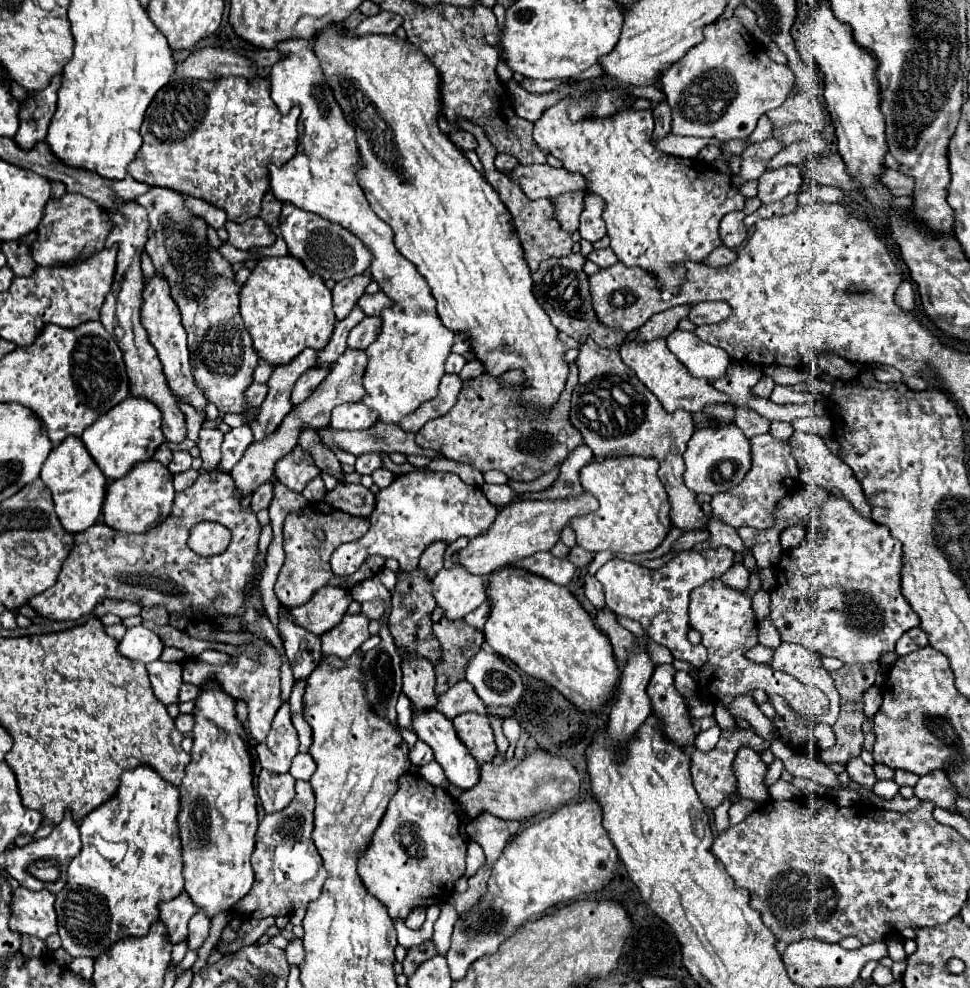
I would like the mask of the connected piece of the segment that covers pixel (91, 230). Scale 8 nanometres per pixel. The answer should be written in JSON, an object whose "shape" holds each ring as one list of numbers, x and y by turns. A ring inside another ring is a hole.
{"shape":[[64,194,58,200,50,200,44,208,44,218,36,228,38,238,32,244,32,256,40,266,52,267,74,262,78,258,86,258,104,246,104,240,110,232,110,220,96,202,80,196,80,194],[62,242,68,242,64,244]]}

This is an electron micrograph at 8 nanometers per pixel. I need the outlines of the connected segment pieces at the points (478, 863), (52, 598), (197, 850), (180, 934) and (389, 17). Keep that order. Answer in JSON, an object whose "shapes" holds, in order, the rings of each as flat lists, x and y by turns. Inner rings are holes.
{"shapes":[[[476,840,468,842,468,858,466,858,466,876,474,876,478,868,482,868,486,862,486,856,482,846]],[[216,472,200,474,198,480,190,488,176,492,172,514,160,526,146,530,144,534,120,534,104,522,98,522,98,524,90,526,88,530,76,534,76,546,64,560,58,582,52,588,48,588,46,592,32,598,30,606,48,620,76,620,84,614,90,614,92,608,96,606,96,602,100,602,104,598,120,598,120,600,136,602,142,608,164,606,170,614,178,612,190,620,216,622,218,618,240,618,242,632,246,632,248,624,258,622,264,612,262,594,258,590,260,570,254,564,254,560,260,552,258,538,260,538,260,522,256,518,256,512,252,512,250,506,246,506,246,508,242,506,242,494,240,494,240,490,236,490,232,476,216,474],[202,520,220,522,226,528,230,528,232,542,222,554,204,558,188,548,186,540,188,540,190,526,198,524]],[[210,678,198,692,194,708,194,746,192,760,186,766,186,776,182,778,182,810,180,810,180,838,182,838,182,858,184,858,184,892,190,894,192,902,214,916,222,910,230,910,238,900,242,900,254,882,254,872,250,866,250,856,254,850,254,834,258,830,258,798,254,790,254,764,248,752,248,736,242,722,236,716,236,700,224,694,222,686]],[[180,894,172,898,172,902,160,904,160,920,166,924,168,938,176,944,188,936,188,920,196,914,196,906,192,906,188,894]],[[378,12,376,16,368,16,360,22,360,26,356,28,356,34,392,34,398,26,402,24,402,18,394,12]]]}

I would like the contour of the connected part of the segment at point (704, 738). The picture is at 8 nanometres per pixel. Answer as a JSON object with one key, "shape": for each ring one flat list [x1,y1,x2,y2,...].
{"shape":[[714,726,714,728,710,728,710,730,706,730,706,732,700,732,698,736,696,736,696,740,694,740,694,746,698,748,698,750,712,750,716,744,718,744,718,738,720,738,720,728,718,726]]}

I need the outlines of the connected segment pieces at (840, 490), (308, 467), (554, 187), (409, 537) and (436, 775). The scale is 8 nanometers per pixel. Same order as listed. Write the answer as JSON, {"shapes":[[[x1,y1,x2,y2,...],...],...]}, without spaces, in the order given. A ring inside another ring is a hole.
{"shapes":[[[794,432,790,440,792,440,792,448,794,448,794,458,802,468,802,480,804,482,818,484,824,490,828,490,828,494,836,494,838,498,848,498,848,502,852,502,852,506,856,506,856,510,860,510,860,514,864,514,864,518,870,518,872,508,868,506,868,500,864,498,864,492,860,490,860,482,856,482,856,476,852,474,852,468,848,464,844,464,838,456,834,456,826,448,826,444,822,442,820,436]],[[296,446,288,456,276,462,274,474,278,480,288,486,294,492,302,492,306,484,320,474,320,470,314,466,308,452,304,452,300,446]],[[548,164,516,166,510,172,514,182,520,182,524,194,530,200,556,198,564,192,584,192,584,176,570,174,564,168,552,168]],[[410,472,410,474,402,474,402,476,396,476,396,480,388,488,382,488,376,494,376,508,370,514,372,528,368,530,368,534,364,534,354,544,348,542,348,544,338,546,336,552,332,554,330,564,332,564,332,570,336,570,338,576,350,576,362,566,362,562,368,556,378,554,378,556,384,556,384,558,398,560,400,570,414,570,418,566,418,558,420,558,422,550,428,544,432,544,436,540,454,542,460,536,474,538,474,536,486,532,492,526,496,514,498,514,498,508,492,506,486,500,482,490,478,486,470,486,470,484,462,482,456,474,444,474,444,472,430,472,430,474,426,474,426,472]],[[434,760,432,764,426,764,426,766,420,766,420,776,424,776,430,784,436,784,436,786,442,786,442,788,448,788,450,782,442,770,442,766]]]}

